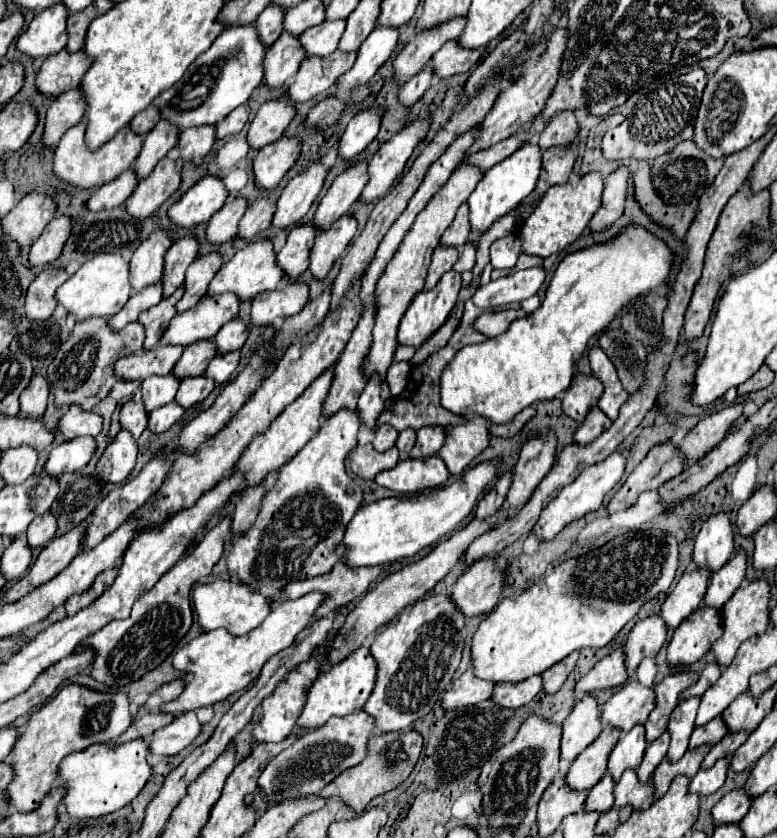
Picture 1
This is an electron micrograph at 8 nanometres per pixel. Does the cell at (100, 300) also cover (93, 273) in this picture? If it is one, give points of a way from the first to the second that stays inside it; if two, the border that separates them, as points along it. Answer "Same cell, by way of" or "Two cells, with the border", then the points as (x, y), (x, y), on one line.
Same cell, by way of (93, 287)

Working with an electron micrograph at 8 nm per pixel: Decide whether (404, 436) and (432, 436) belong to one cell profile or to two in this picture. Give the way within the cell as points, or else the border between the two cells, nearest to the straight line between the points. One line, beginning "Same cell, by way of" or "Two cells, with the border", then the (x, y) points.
Two cells, with the border (409, 458), (409, 453), (411, 452), (411, 449), (413, 449), (416, 443), (416, 432)

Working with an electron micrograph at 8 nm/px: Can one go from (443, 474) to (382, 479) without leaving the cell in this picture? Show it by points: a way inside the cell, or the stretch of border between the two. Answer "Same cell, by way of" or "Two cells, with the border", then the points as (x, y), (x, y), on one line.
Same cell, by way of (409, 487)

